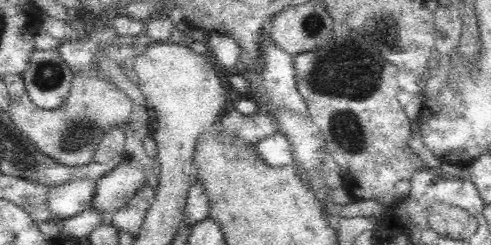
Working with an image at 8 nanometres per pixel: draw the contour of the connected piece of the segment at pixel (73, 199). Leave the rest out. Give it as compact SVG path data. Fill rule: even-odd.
M76 178L60 185L49 187L47 196L51 219L61 223L90 209L96 192L96 180Z

